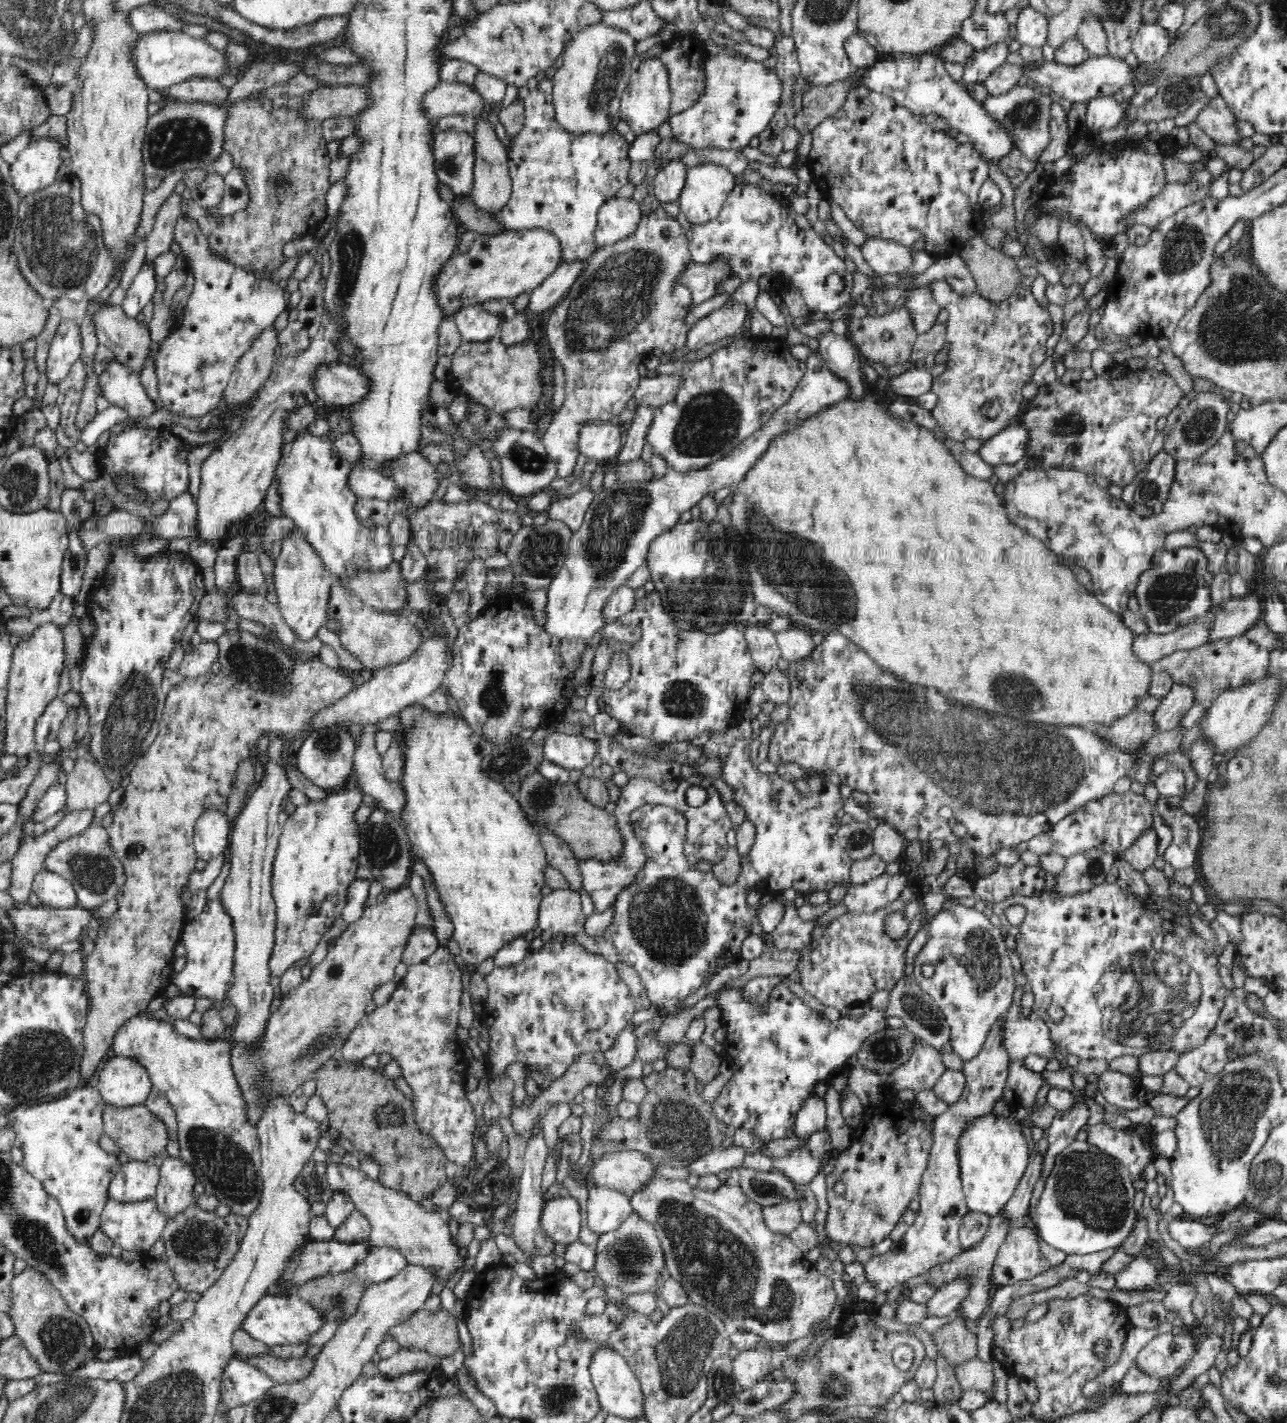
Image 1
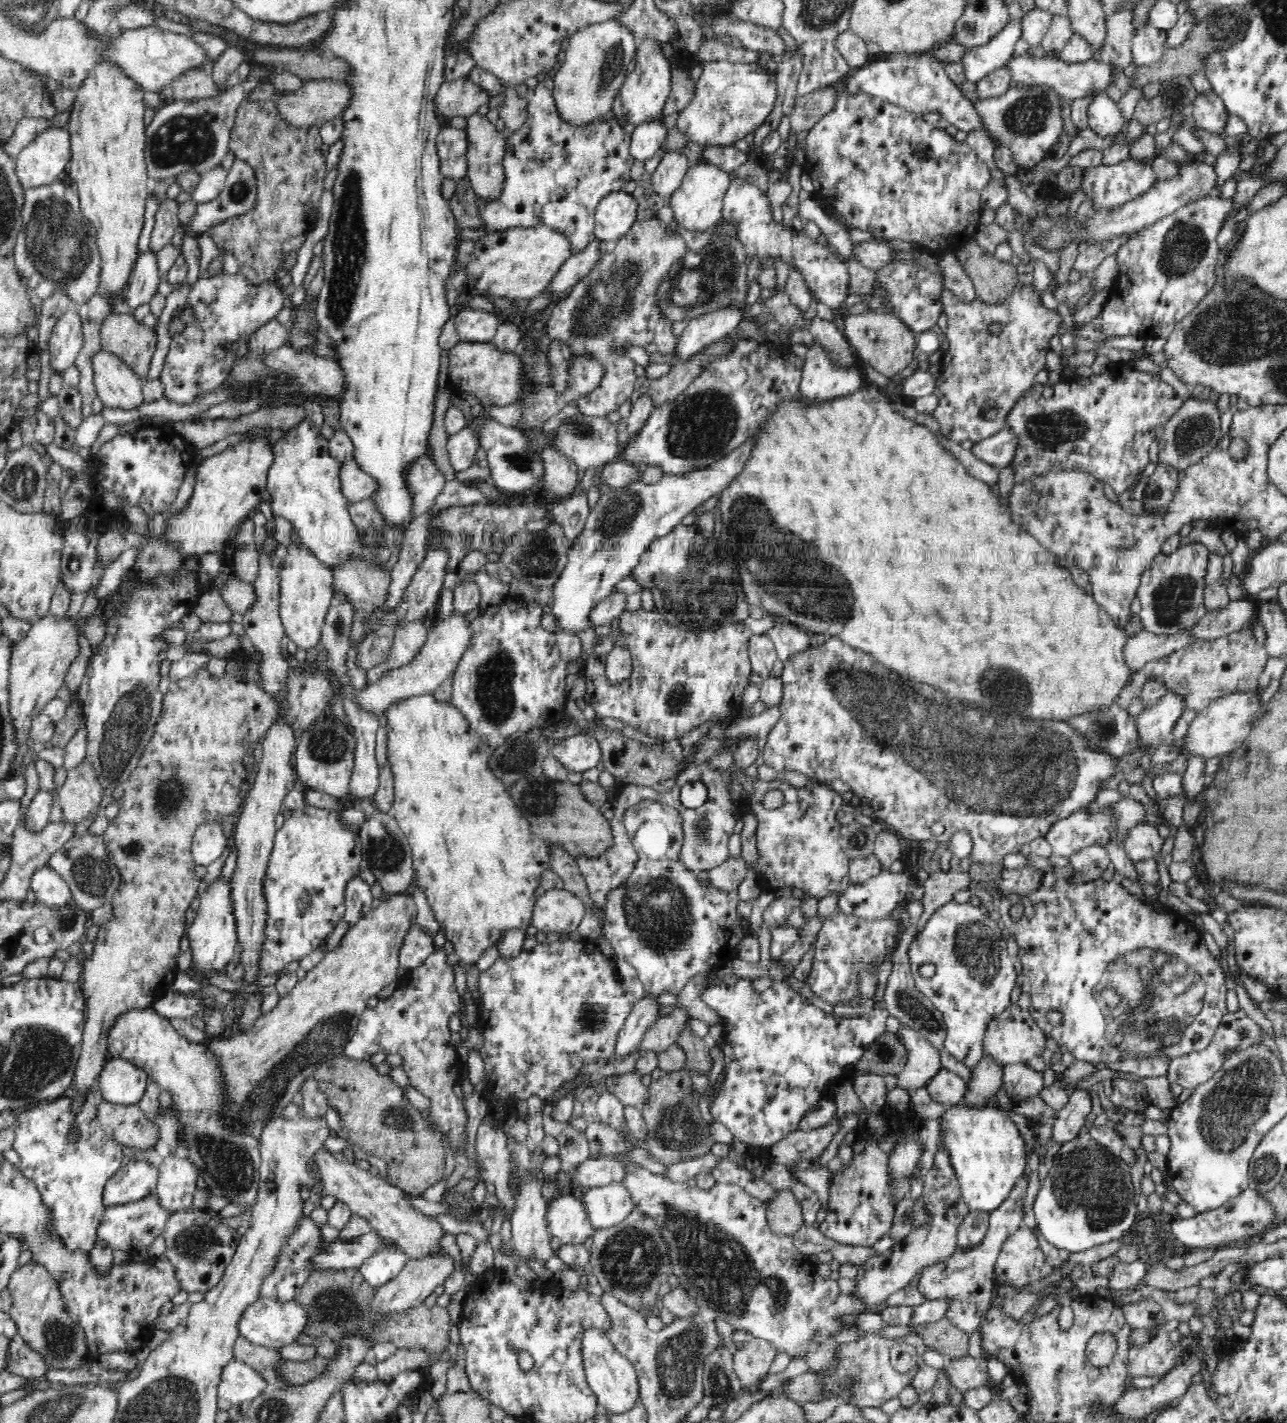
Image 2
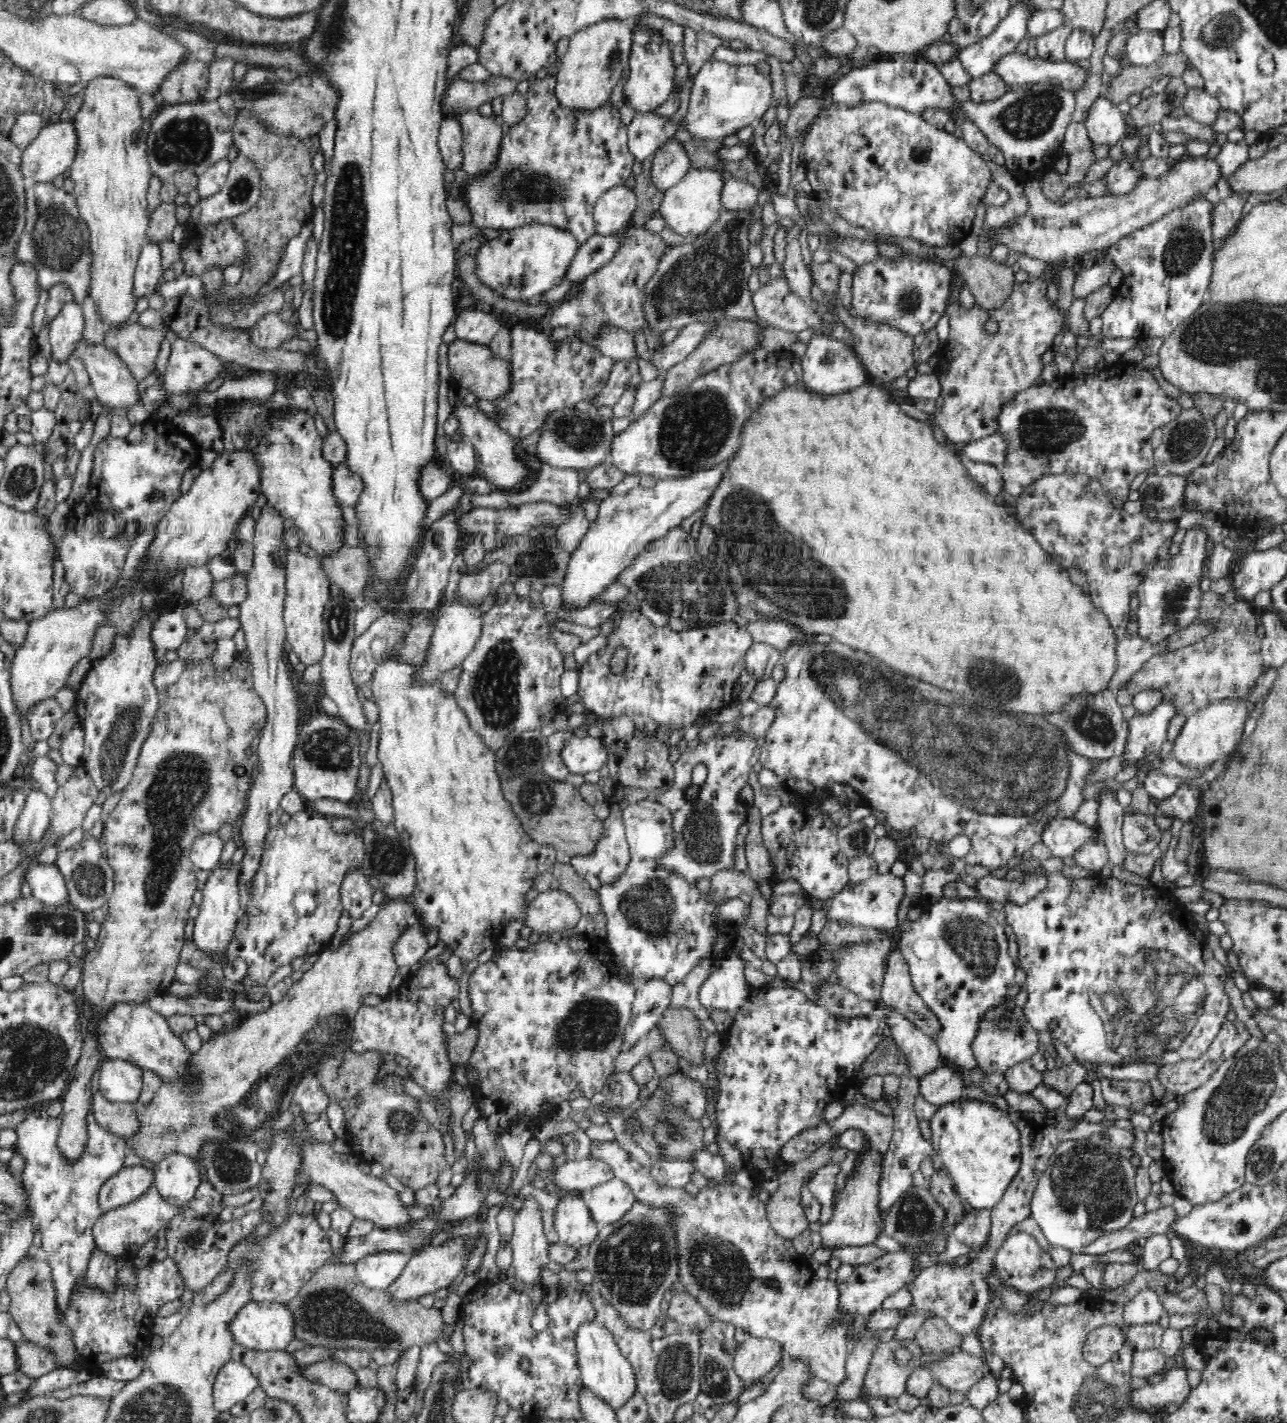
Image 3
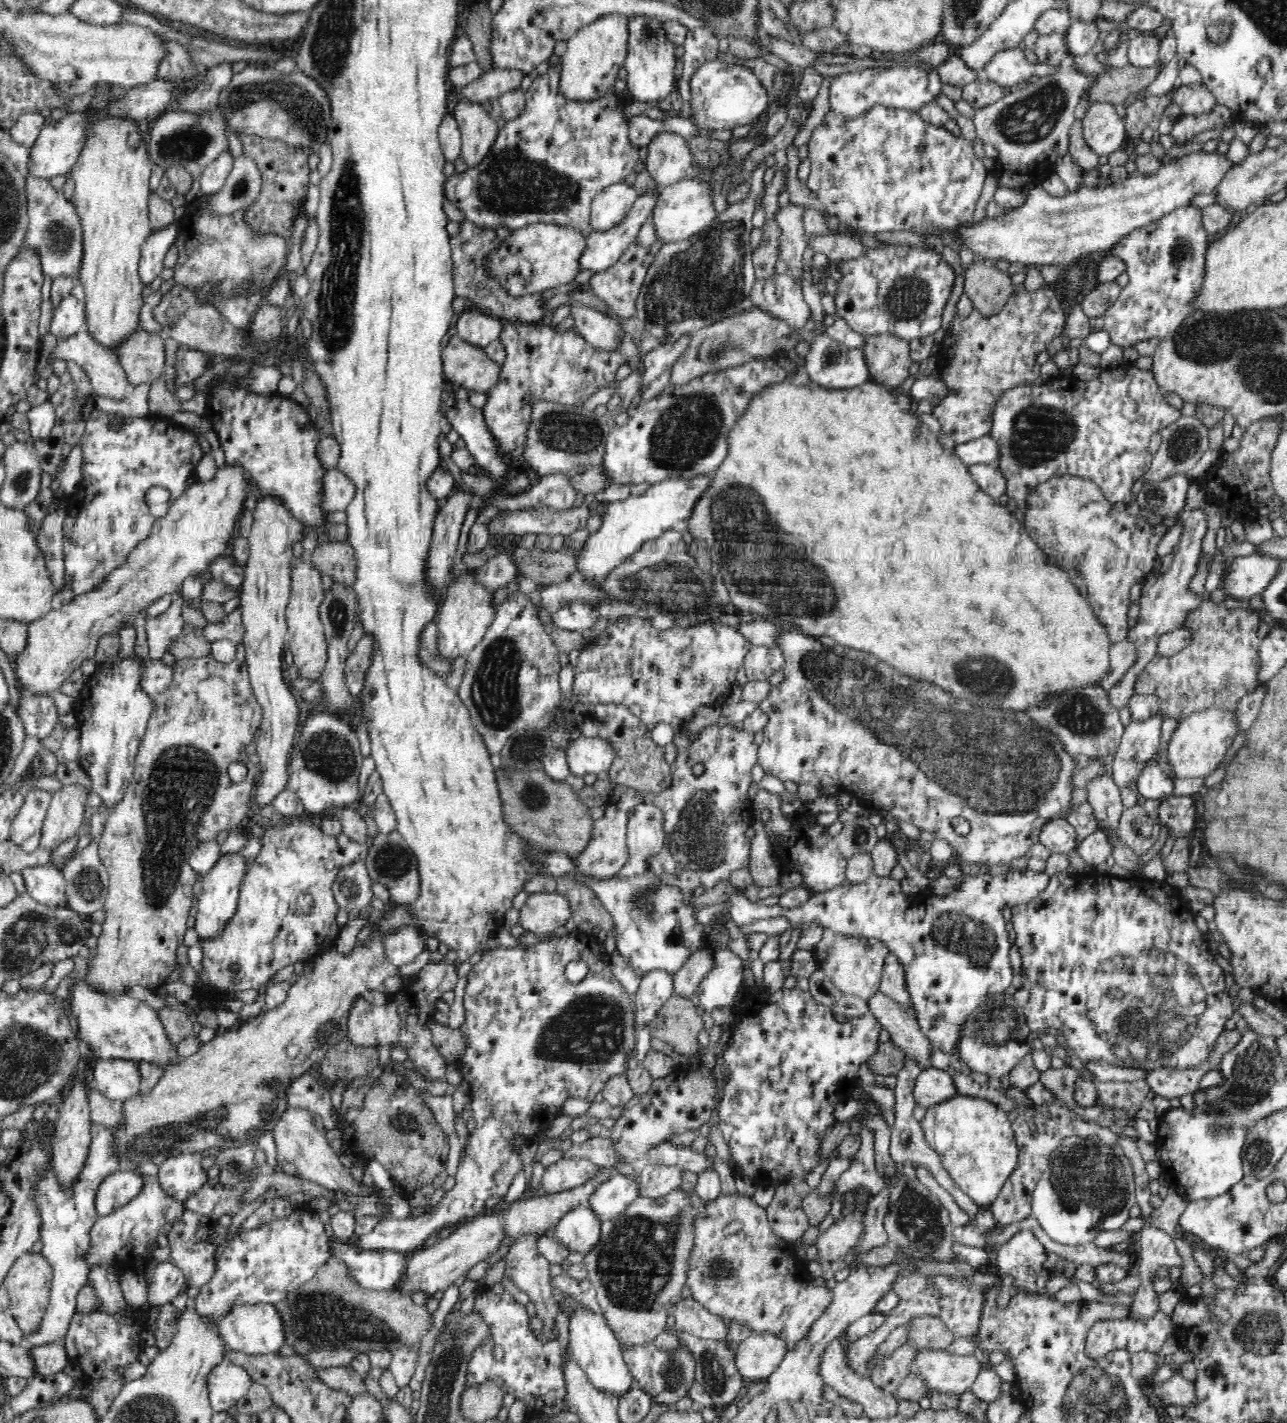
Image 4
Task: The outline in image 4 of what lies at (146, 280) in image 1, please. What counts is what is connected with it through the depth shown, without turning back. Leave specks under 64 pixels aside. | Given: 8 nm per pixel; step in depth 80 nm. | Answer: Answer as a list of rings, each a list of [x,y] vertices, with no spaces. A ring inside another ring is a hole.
[[[172,224],[160,232],[151,232],[142,245],[137,273],[143,288],[159,282],[160,272],[164,270],[165,252],[175,242],[178,234],[178,225]]]

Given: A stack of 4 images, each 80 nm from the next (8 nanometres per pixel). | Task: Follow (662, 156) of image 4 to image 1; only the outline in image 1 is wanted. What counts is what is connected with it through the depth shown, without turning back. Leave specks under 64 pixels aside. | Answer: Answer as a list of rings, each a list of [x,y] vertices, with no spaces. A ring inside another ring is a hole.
[[[675,159],[656,174],[651,188],[651,196],[660,200],[662,205],[676,202],[684,188],[687,178],[687,169]]]

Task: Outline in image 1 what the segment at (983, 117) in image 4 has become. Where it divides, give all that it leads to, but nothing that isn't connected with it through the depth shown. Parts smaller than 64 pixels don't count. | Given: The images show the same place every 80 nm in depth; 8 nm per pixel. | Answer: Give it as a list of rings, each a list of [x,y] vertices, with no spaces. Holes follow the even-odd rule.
[[[1023,82],[1006,94],[988,96],[982,105],[992,117],[997,118],[1010,131],[1018,143],[1018,150],[1022,151],[1029,160],[1037,161],[1051,140],[1049,125],[1052,99],[1048,95],[1048,88]]]

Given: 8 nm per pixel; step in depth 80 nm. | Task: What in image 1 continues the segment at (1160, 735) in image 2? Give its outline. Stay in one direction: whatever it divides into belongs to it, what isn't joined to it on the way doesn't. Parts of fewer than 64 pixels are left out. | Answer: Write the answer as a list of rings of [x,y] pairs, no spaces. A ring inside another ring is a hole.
[[[1180,681],[1175,683],[1170,692],[1162,697],[1162,704],[1154,712],[1160,732],[1171,730],[1177,725],[1181,725],[1182,718],[1196,703],[1196,695],[1192,690],[1194,690],[1194,687],[1190,687],[1188,683]]]

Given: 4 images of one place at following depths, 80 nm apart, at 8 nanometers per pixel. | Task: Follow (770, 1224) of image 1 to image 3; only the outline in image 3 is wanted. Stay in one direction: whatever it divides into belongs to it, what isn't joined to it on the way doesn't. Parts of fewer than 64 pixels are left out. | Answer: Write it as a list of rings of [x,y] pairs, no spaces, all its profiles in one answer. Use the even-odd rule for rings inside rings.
[[[832,1138],[828,1144],[824,1144],[822,1148],[818,1148],[816,1152],[813,1152],[806,1160],[797,1162],[792,1167],[787,1166],[784,1168],[778,1176],[778,1190],[771,1194],[769,1201],[766,1204],[767,1219],[770,1221],[772,1230],[784,1237],[785,1239],[794,1238],[797,1234],[800,1234],[803,1230],[808,1229],[808,1221],[806,1221],[806,1215],[803,1211],[801,1203],[801,1194],[799,1188],[804,1184],[804,1179],[812,1172],[822,1168],[822,1166],[831,1162],[832,1154],[834,1152],[834,1139]]]

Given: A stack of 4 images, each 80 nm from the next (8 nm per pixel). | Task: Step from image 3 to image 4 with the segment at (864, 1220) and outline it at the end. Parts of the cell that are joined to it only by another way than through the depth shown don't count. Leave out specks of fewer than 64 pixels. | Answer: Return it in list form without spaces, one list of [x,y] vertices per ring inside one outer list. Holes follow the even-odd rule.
[[[861,1185],[852,1191],[853,1196],[857,1196],[857,1203],[842,1204],[840,1218],[828,1230],[819,1232],[815,1245],[818,1248],[817,1261],[820,1264],[843,1258],[854,1246],[858,1246],[866,1232],[864,1220],[870,1208],[872,1192]]]

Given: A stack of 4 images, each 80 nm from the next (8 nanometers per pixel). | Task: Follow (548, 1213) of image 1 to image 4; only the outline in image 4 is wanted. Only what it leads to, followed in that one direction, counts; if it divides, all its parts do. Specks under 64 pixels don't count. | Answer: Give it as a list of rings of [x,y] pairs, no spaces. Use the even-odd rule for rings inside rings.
[[[589,1205],[570,1207],[554,1226],[554,1238],[571,1251],[586,1254],[601,1235],[601,1222]]]

